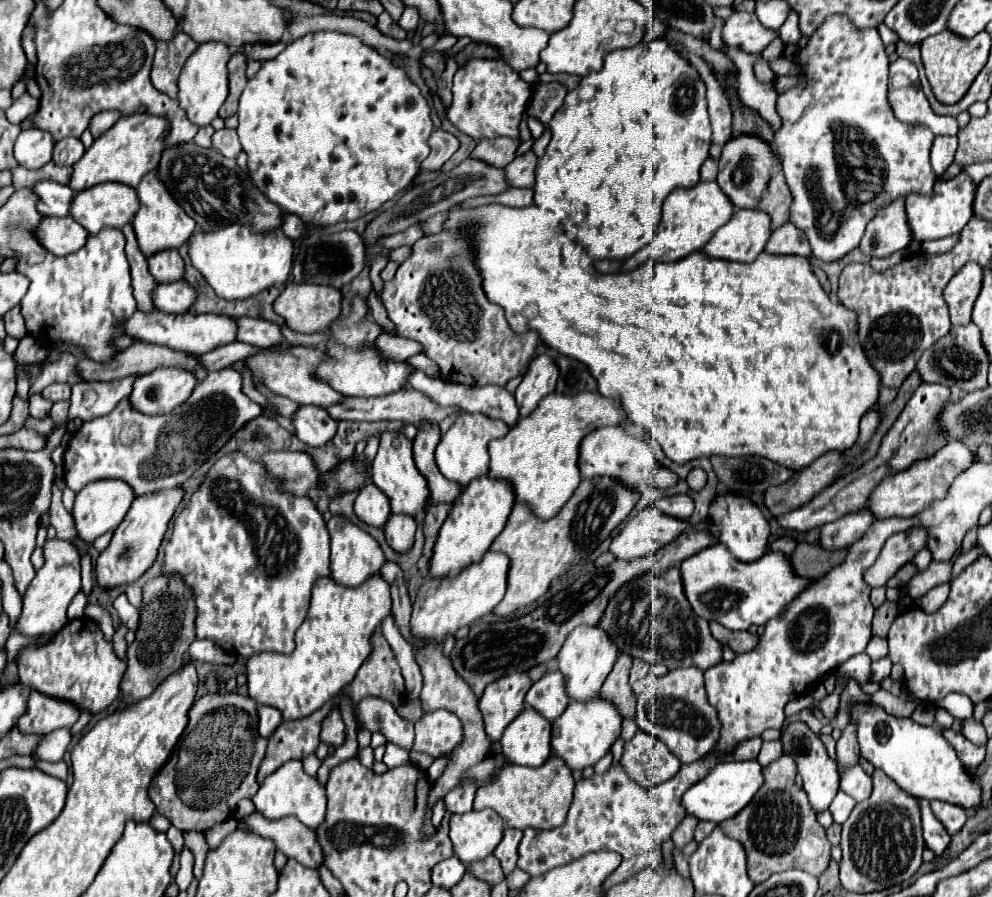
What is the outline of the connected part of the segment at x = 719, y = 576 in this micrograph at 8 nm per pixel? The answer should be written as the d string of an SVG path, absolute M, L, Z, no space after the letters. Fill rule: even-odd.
M720 542L684 560L680 570L686 596L694 612L698 612L704 620L718 620L730 630L748 630L750 624L766 624L766 620L778 616L790 600L802 594L812 582L794 572L790 556L784 552L768 550L760 560L740 562L734 560L728 548Z

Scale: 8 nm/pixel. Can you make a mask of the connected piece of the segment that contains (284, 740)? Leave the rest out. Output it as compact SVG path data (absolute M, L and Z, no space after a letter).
M334 698L326 706L318 708L314 716L304 716L300 720L286 720L278 726L278 730L268 738L266 758L262 760L258 770L258 784L262 784L262 780L274 770L278 770L284 762L292 758L304 758L316 752L322 718L334 704L340 704L340 698Z

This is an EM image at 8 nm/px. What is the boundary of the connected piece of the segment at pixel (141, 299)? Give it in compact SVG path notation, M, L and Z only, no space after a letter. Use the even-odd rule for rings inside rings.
M126 224L126 228L122 228L124 236L126 236L126 256L130 262L130 272L132 272L132 286L134 286L134 296L138 302L138 310L140 312L152 312L156 310L152 294L158 286L158 282L154 280L154 276L148 270L148 262L146 256L142 256L134 230L130 224Z

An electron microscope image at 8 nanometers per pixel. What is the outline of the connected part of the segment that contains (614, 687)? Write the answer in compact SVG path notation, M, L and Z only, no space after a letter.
M624 652L618 654L618 660L612 668L612 672L608 674L602 690L600 690L600 696L602 698L608 698L612 700L614 704L618 704L618 710L622 712L622 716L635 716L636 712L636 698L630 690L630 684L628 676L630 676L630 670L632 670L632 662L634 658L632 656L626 656Z

